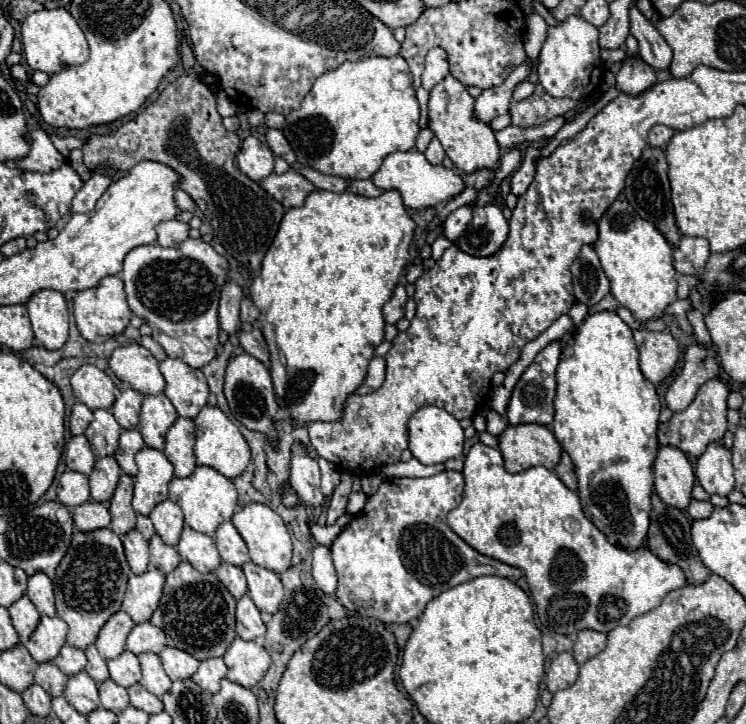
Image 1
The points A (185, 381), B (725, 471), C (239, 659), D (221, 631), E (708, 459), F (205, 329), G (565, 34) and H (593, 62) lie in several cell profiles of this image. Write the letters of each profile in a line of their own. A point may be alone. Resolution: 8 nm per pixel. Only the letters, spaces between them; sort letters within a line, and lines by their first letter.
A
B E
C
D
F
G H

